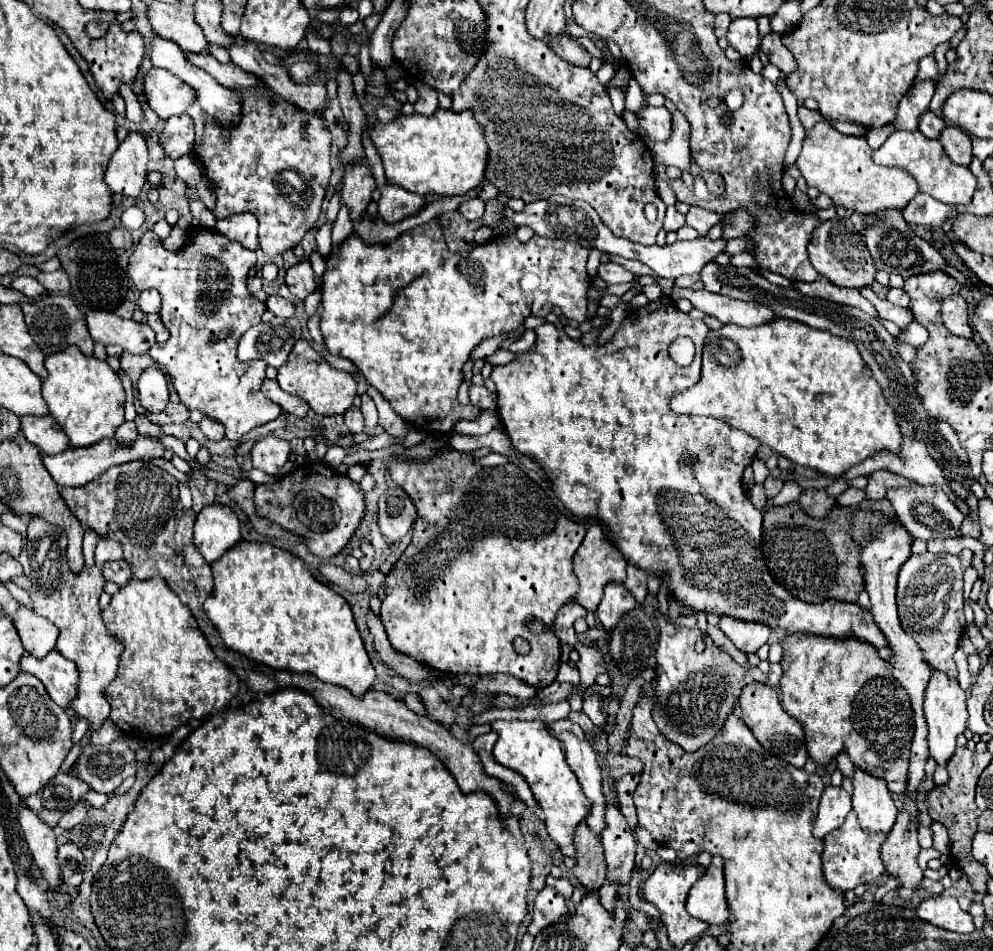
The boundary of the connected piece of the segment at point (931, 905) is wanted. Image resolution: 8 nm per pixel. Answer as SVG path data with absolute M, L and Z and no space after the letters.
M928 897L918 905L916 915L920 915L920 919L924 919L926 923L932 923L940 929L948 929L948 931L956 931L956 933L974 931L970 913L962 911L954 897Z

